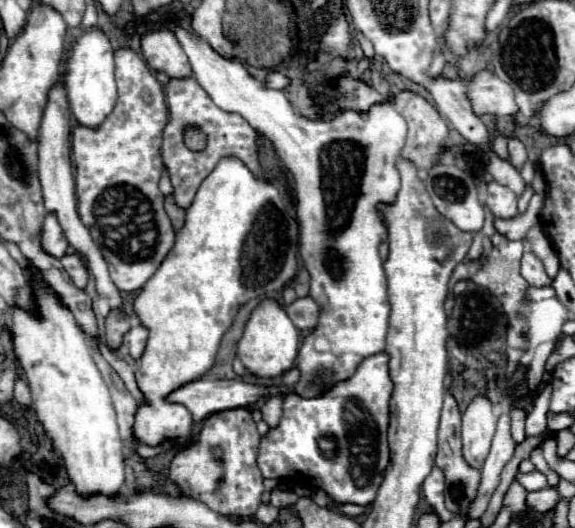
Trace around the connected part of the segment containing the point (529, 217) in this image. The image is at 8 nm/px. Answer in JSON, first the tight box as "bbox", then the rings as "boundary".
{"bbox":[494,193,544,241],"boundary":[[[534,193],[524,215],[518,215],[518,217],[514,217],[514,219],[498,219],[498,217],[496,217],[496,219],[494,219],[496,231],[498,231],[502,237],[508,237],[510,241],[524,239],[526,233],[530,231],[530,227],[538,225],[538,217],[540,217],[540,211],[542,211],[542,203],[544,203],[544,197],[538,195],[538,193]]]}

